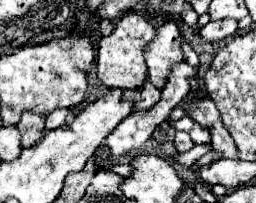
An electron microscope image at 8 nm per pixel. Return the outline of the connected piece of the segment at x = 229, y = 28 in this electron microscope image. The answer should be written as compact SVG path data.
M219 20L219 22L209 22L199 34L209 42L217 42L227 36L233 36L235 32L237 32L237 20Z

